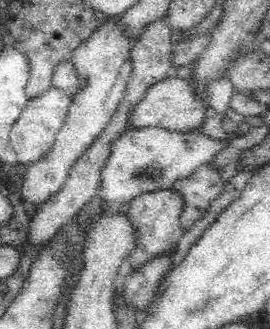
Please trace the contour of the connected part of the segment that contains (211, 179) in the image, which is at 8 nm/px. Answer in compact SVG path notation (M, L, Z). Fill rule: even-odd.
M212 161L205 162L190 176L177 180L171 187L180 192L184 199L184 210L180 218L183 233L188 232L190 226L208 212L210 203L228 184L228 179L224 180L220 169Z

